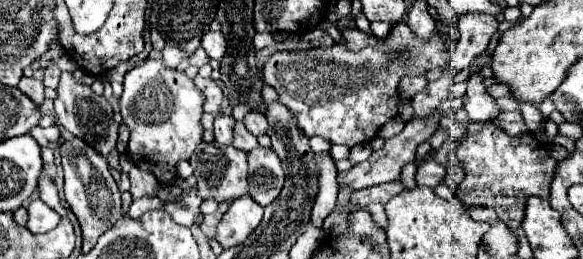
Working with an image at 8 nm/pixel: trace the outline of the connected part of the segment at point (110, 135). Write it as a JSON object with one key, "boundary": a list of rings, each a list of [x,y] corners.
{"boundary":[[[72,73],[60,75],[60,83],[58,83],[56,91],[58,91],[58,95],[54,99],[54,107],[56,107],[60,125],[64,129],[68,129],[74,137],[88,141],[88,145],[92,145],[96,151],[100,151],[104,157],[108,157],[112,147],[116,147],[116,139],[118,139],[118,125],[112,121],[114,111],[112,111],[110,103],[102,95],[96,95],[88,85],[74,81]]]}

